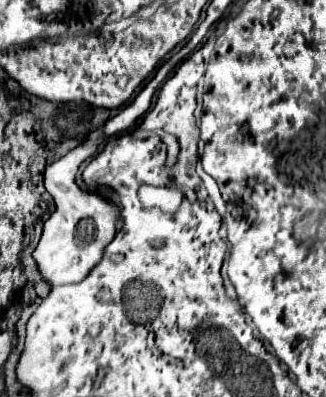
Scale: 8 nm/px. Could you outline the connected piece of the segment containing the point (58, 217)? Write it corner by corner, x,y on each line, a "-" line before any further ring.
168,58
158,68
156,76
146,84
146,88
134,98
132,104
128,104
114,118
110,118
104,124
104,128
94,130
80,146
76,146
66,156
62,156
60,160
56,160
54,164
50,164
46,168
44,186
52,194
52,198
56,202
56,210
44,222
40,242
38,242
36,250
34,250
34,260
36,260
38,270
44,276
44,280
50,282
52,286
54,284
70,284
70,282
84,280
86,272
90,272
90,268
94,264
98,264
98,260
102,258
104,248
112,242
112,238
116,234
116,222
120,220
120,210
118,210
116,204
104,200
96,190
82,190
76,184
78,168
82,166
84,160
92,158
94,152
98,152
98,146
100,146
100,142
104,142
104,138
110,138
114,134
120,134
120,132
126,132
126,130
134,128
136,120
140,116
144,116
146,110
150,108
150,102
152,102
152,96
154,96
156,88
168,78
170,72
172,72
172,58

